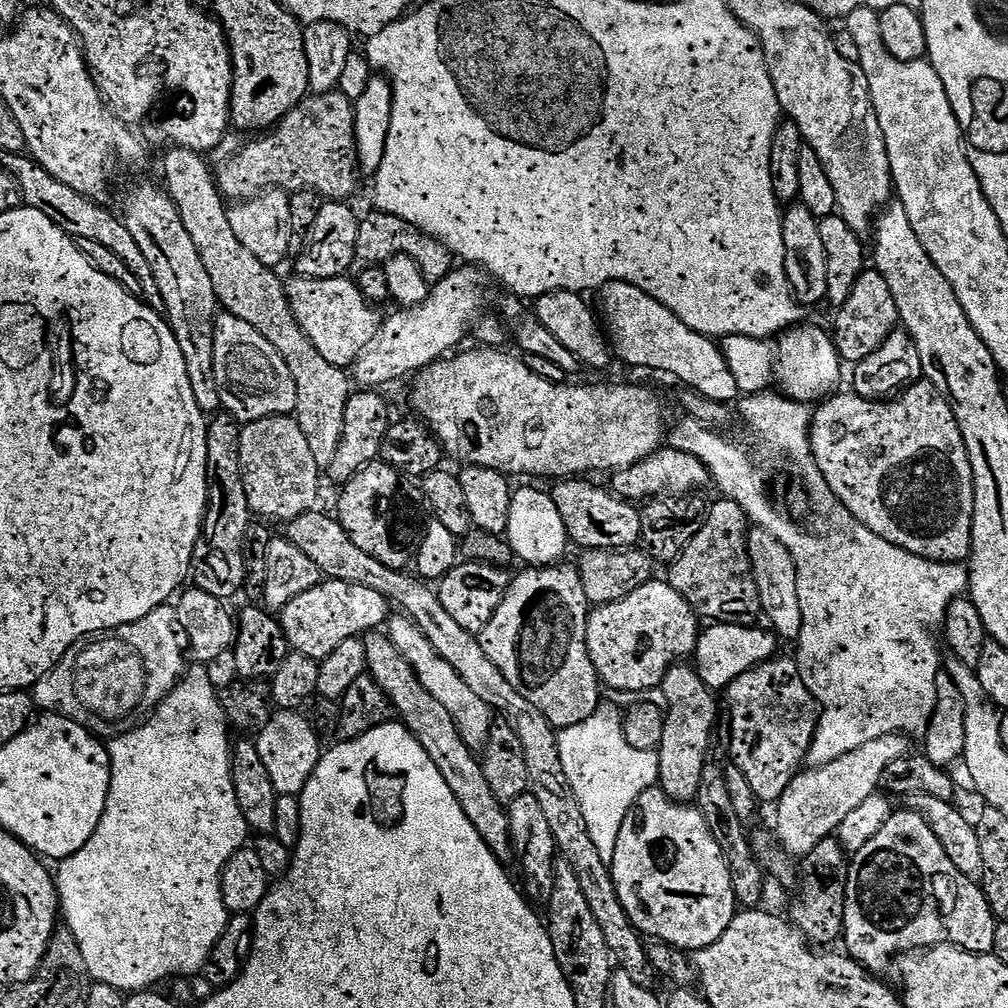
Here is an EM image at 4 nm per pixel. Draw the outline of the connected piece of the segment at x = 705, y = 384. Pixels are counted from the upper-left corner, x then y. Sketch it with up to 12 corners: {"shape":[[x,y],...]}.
{"shape":[[625,280],[598,312],[630,367],[737,399],[724,349]]}

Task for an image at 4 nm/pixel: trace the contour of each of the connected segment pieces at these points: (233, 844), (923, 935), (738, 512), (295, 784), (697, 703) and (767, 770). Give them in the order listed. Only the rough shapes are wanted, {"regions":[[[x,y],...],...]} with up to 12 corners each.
{"regions":[[[204,666],[55,869],[97,984],[203,969],[250,829]],[[911,810],[851,857],[842,937],[898,954],[991,953],[983,887]],[[720,498],[667,569],[705,621],[761,619],[750,521]],[[273,711],[255,737],[278,796],[299,796],[322,755],[315,726]],[[695,667],[662,685],[658,786],[695,801],[714,742],[716,700]],[[777,655],[726,690],[730,760],[761,805],[805,767],[818,705]]]}

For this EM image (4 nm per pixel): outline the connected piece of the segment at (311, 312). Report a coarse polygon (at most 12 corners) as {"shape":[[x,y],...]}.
{"shape":[[344,276],[286,287],[314,348],[345,370],[382,316]]}

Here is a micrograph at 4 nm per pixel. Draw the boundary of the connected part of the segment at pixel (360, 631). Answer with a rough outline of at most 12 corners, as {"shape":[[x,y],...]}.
{"shape":[[324,578],[279,609],[291,651],[322,661],[383,629],[390,601]]}

